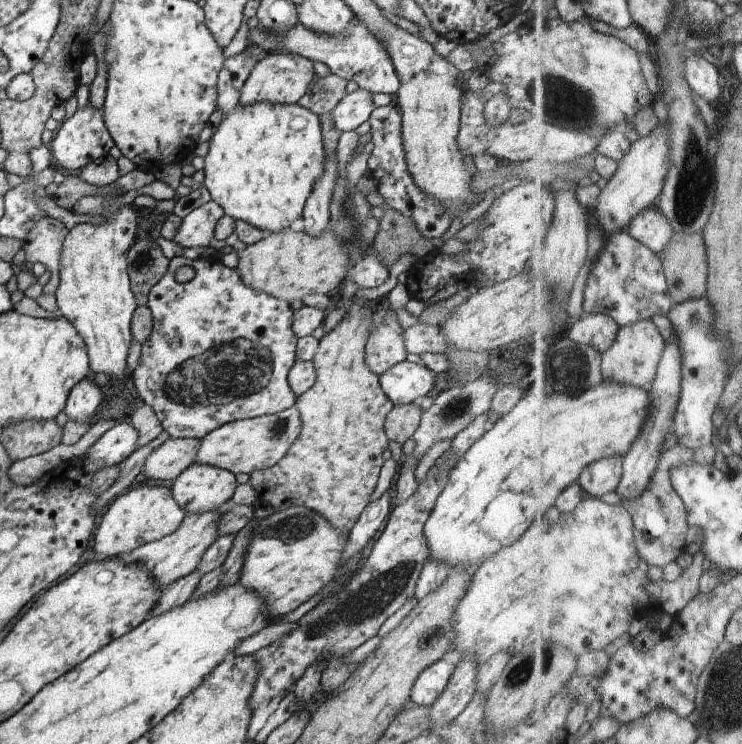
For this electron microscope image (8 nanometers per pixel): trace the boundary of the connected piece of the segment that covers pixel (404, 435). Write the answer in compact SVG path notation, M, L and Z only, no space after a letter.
M418 402L394 405L384 423L386 436L392 442L404 444L418 430L422 413Z

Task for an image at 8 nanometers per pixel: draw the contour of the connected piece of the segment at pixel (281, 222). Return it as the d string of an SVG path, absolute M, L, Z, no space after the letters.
M258 102L256 104L248 104L242 106L238 104L228 116L217 120L217 130L209 139L209 150L204 161L205 178L202 184L207 189L210 199L216 201L223 208L228 216L232 216L235 220L244 220L256 228L268 230L268 232L282 232L284 228L290 228L298 218L303 216L304 206L308 200L310 193L314 190L316 182L319 182L324 174L324 142L322 142L322 126L320 126L320 118L308 108L300 106L300 104L268 104L268 102Z

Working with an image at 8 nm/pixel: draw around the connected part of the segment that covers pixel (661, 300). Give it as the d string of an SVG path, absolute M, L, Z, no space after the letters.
M627 231L612 235L606 250L594 262L586 288L585 301L586 313L603 313L612 316L622 327L652 319L656 314L668 317L678 306L671 292L671 281L667 276L663 257Z

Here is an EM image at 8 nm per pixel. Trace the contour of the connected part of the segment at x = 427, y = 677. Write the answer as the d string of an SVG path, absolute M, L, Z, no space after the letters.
M444 659L437 660L420 673L416 682L412 685L410 699L415 704L429 706L436 702L436 699L448 686L455 666Z

